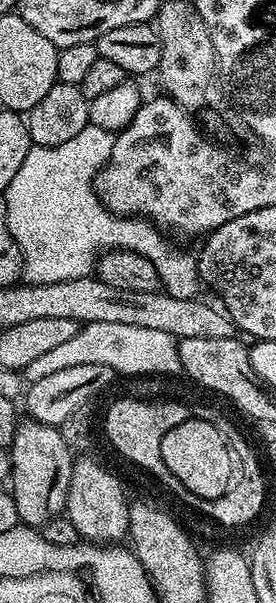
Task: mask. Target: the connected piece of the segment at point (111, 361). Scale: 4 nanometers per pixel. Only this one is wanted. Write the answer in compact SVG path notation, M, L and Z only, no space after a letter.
M90 323L81 324L78 335L34 359L30 367L22 370L22 377L25 382L31 383L46 375L54 375L54 371L90 363L110 367L113 374L129 373L132 377L144 377L147 373L181 372L177 338L166 335L166 331L154 331L154 327L130 327L127 323Z

